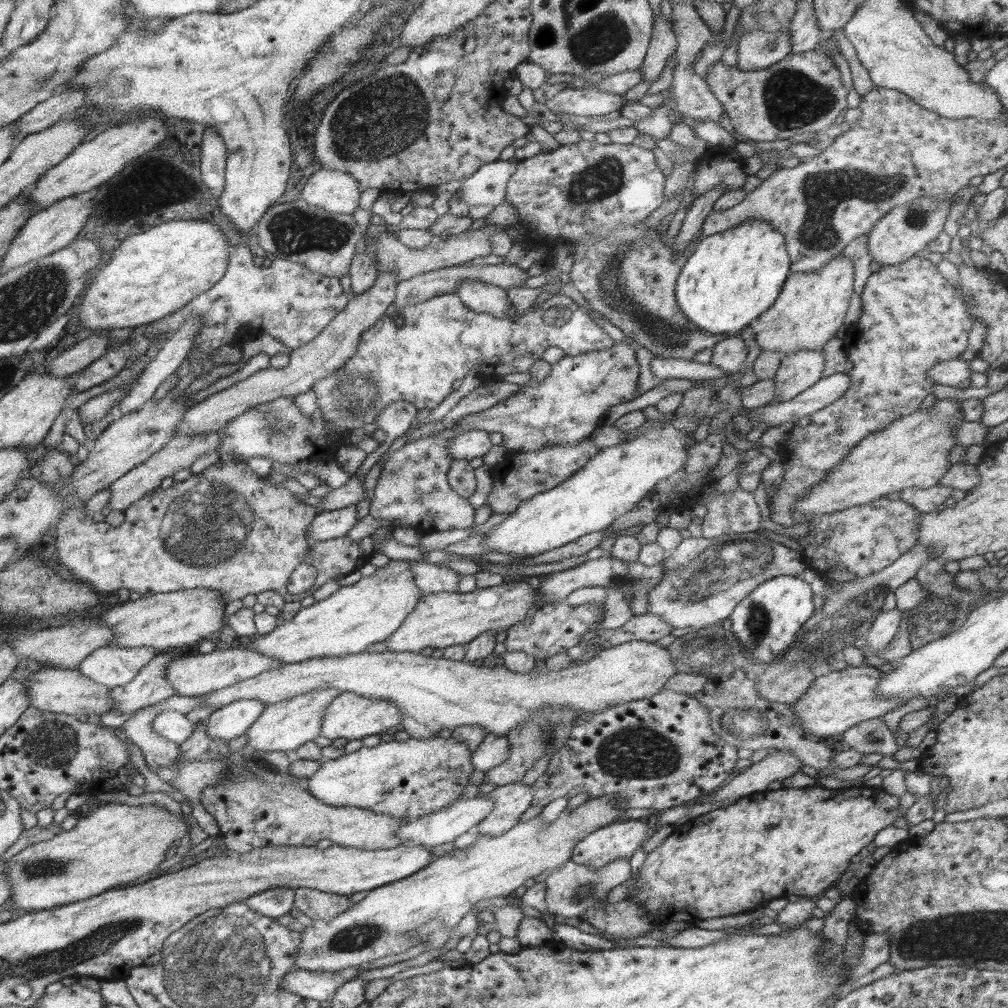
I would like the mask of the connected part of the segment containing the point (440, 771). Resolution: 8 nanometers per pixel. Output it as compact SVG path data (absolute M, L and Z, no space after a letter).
M410 738L406 742L380 742L374 748L363 746L361 750L344 754L335 760L322 761L320 770L306 779L307 790L321 803L333 807L356 807L370 810L374 814L388 814L392 818L418 818L437 812L454 803L471 784L470 779L475 771L470 762L471 752L456 738L439 738L416 740Z

